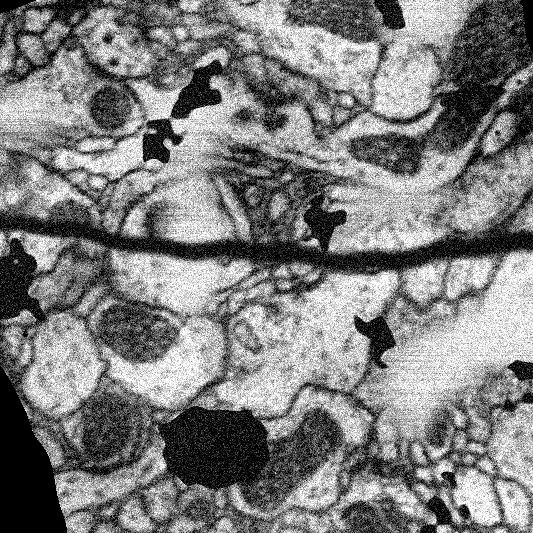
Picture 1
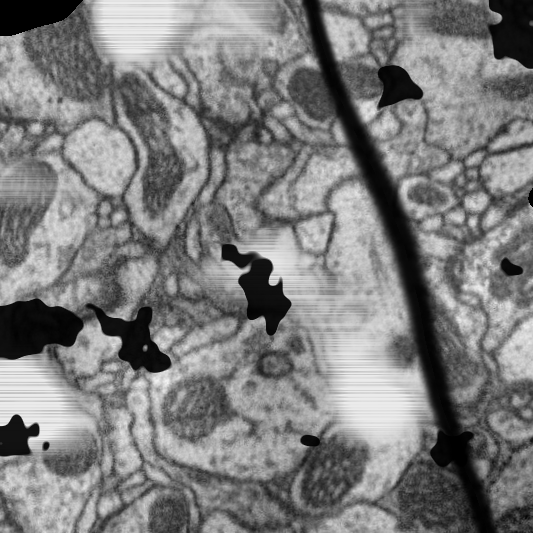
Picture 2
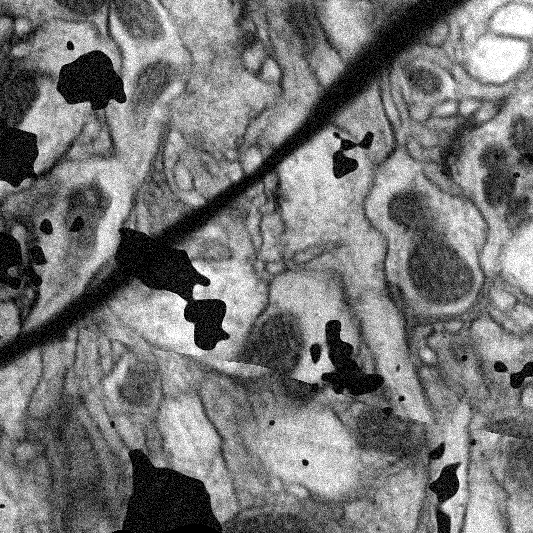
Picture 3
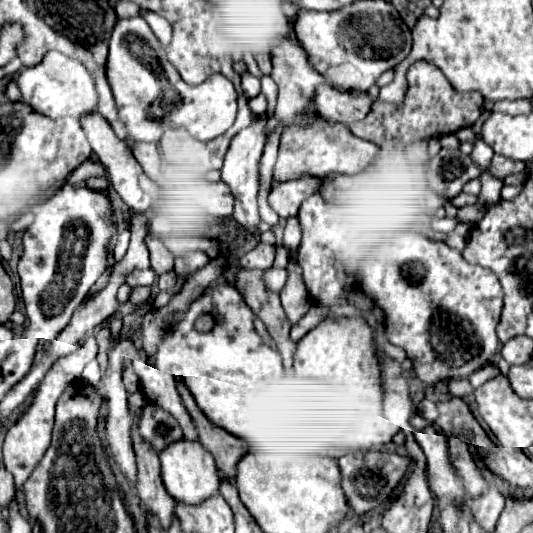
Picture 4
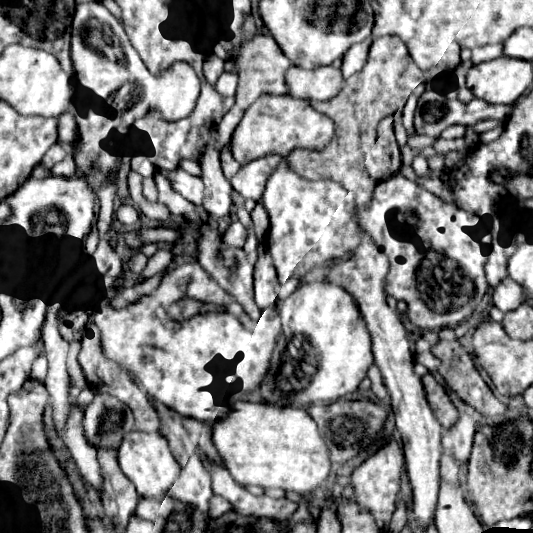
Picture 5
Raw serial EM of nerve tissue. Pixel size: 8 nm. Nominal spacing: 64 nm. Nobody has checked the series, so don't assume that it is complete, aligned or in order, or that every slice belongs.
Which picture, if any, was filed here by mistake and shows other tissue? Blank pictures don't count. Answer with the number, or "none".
none

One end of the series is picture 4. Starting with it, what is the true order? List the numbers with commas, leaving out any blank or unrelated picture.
4, 5, 3, 1, 2

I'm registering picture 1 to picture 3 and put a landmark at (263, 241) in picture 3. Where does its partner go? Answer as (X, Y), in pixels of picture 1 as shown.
(247, 289)

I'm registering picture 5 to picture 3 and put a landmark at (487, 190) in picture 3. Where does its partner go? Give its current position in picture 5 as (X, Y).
(492, 203)

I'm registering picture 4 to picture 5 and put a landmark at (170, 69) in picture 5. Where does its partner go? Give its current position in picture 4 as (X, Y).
(207, 83)

